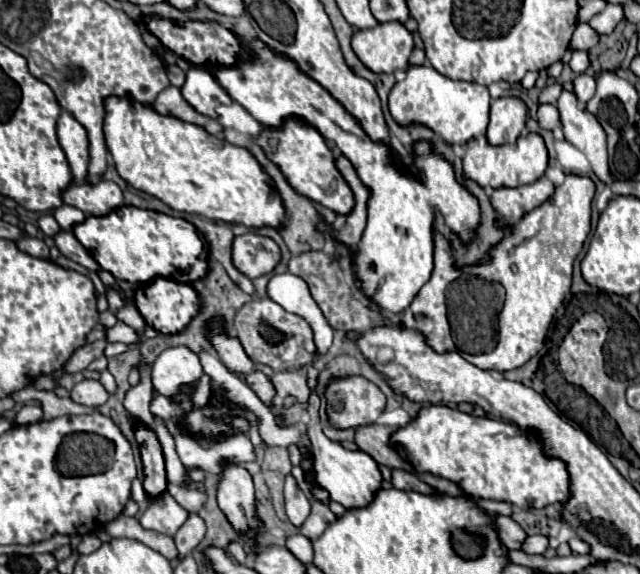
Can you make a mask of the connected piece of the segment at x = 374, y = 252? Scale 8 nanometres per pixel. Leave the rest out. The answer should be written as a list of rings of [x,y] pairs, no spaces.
[[[251,41],[249,53],[249,59],[233,67],[211,67],[213,75],[233,101],[241,103],[261,125],[279,129],[287,119],[303,119],[315,127],[325,141],[333,141],[351,161],[361,183],[371,193],[367,201],[367,227],[355,249],[355,275],[361,279],[363,295],[371,297],[383,311],[395,315],[405,311],[429,281],[437,219],[441,217],[443,225],[455,231],[463,245],[469,245],[475,241],[475,231],[481,225],[479,201],[465,185],[455,181],[453,165],[439,155],[429,141],[415,141],[411,161],[399,163],[391,145],[373,141],[361,129],[361,123],[345,113],[345,107],[329,95],[327,89],[321,89],[321,85],[301,73],[293,61],[279,57],[261,41]]]

